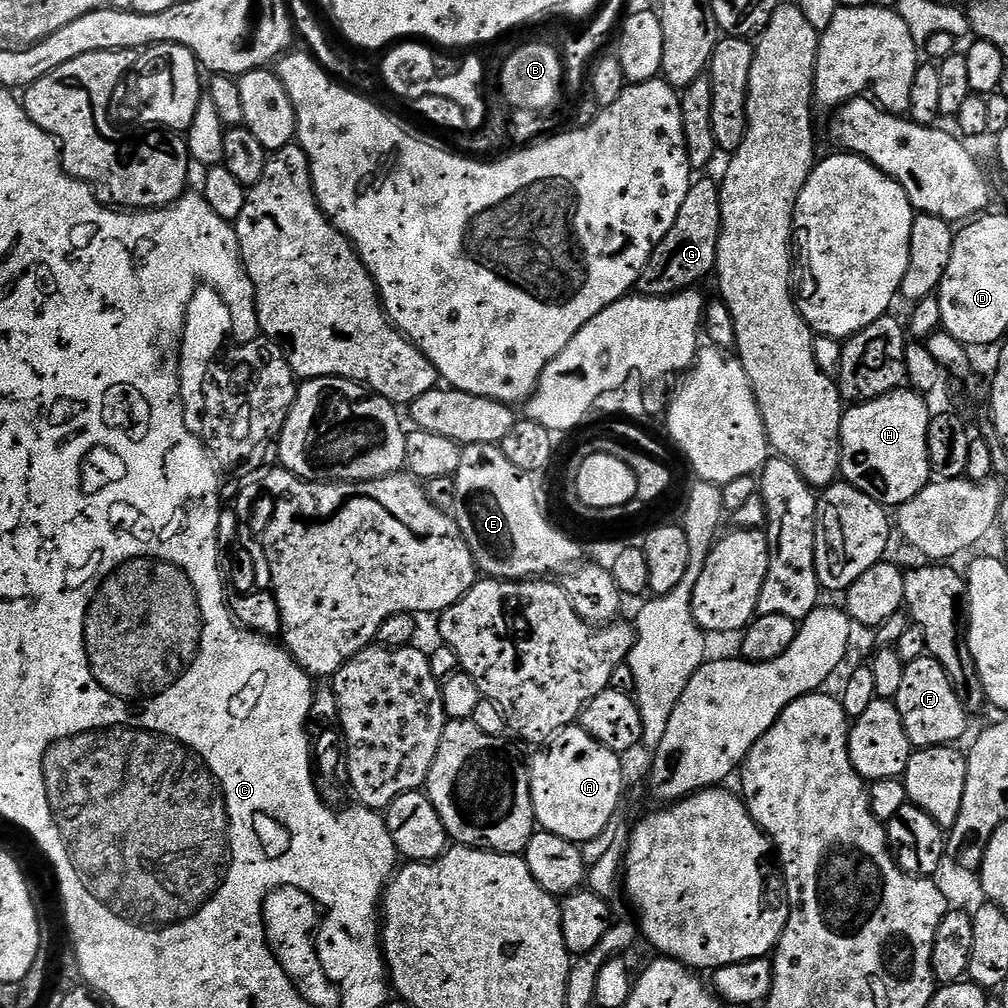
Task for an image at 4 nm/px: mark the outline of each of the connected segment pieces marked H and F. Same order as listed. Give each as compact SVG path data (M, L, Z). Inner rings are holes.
M897 390L865 404L852 404L842 418L840 470L843 479L892 510L910 502L934 476L928 457L928 427L933 413L928 412L924 400L927 399L921 393Z
M925 654L905 663L902 686L894 703L913 749L952 746L968 732L970 713L956 693L948 672L933 656Z

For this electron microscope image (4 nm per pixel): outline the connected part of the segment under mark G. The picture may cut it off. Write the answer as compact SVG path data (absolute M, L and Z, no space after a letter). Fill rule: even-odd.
M697 179L686 194L686 202L682 202L682 210L678 210L674 226L644 267L639 287L650 296L672 296L675 292L695 289L699 285L696 283L707 276L709 279L716 271L718 238L723 225L720 184Z

